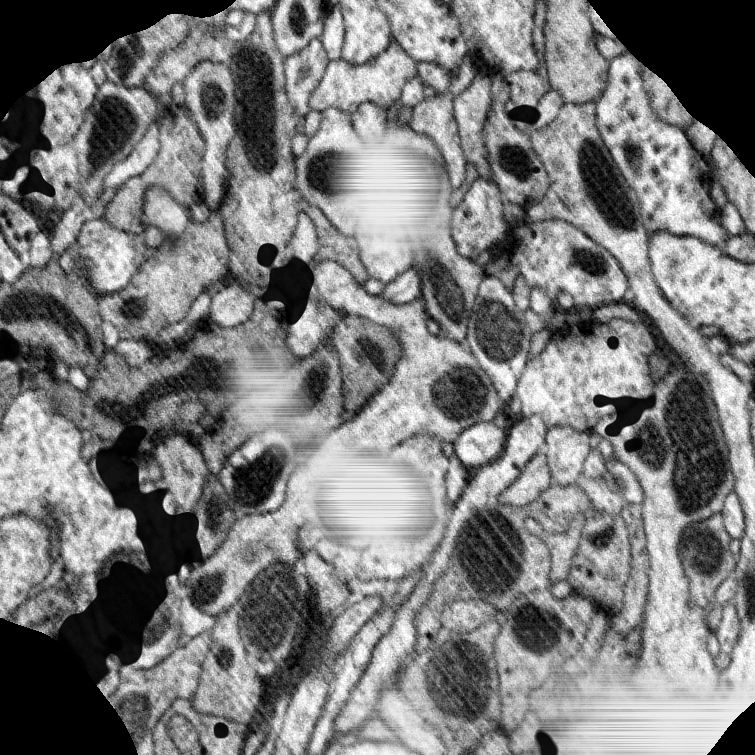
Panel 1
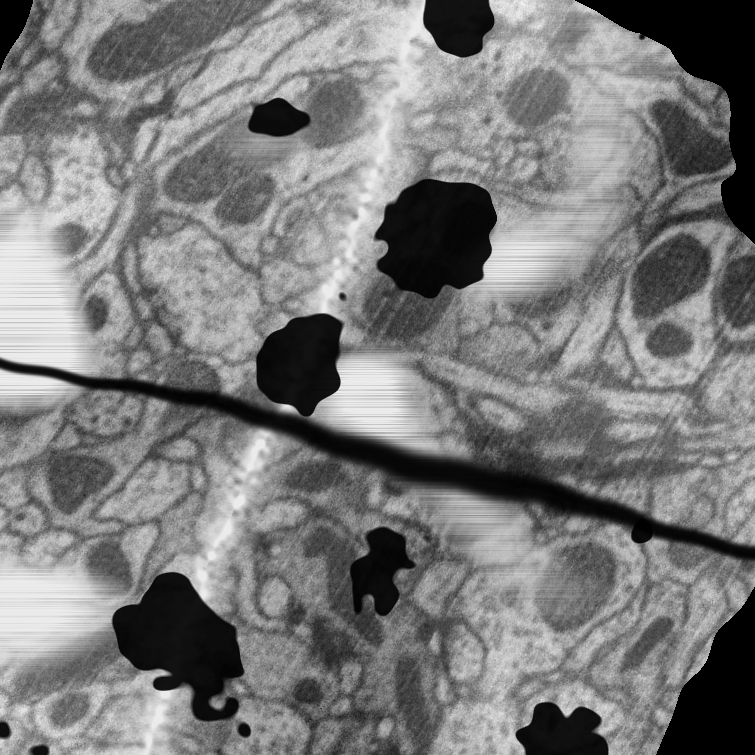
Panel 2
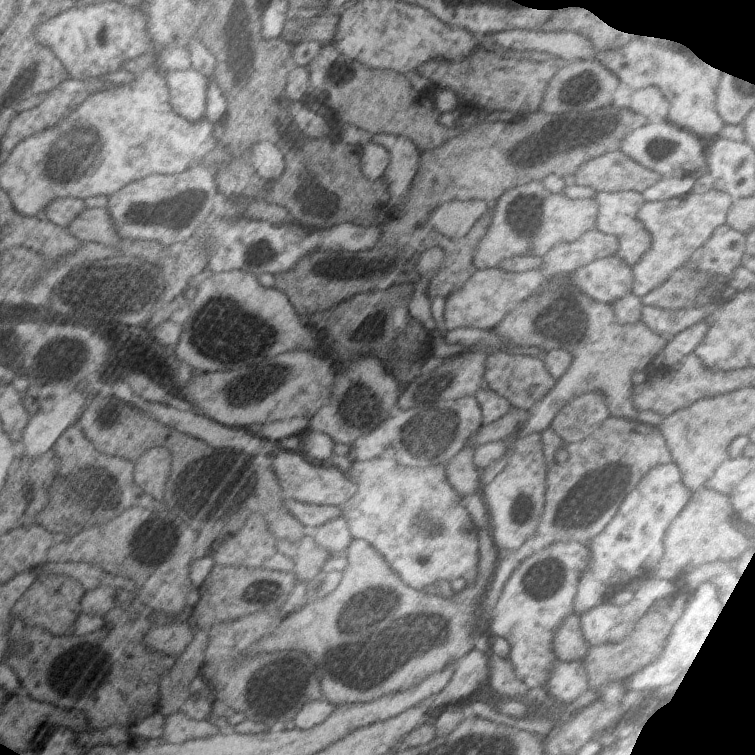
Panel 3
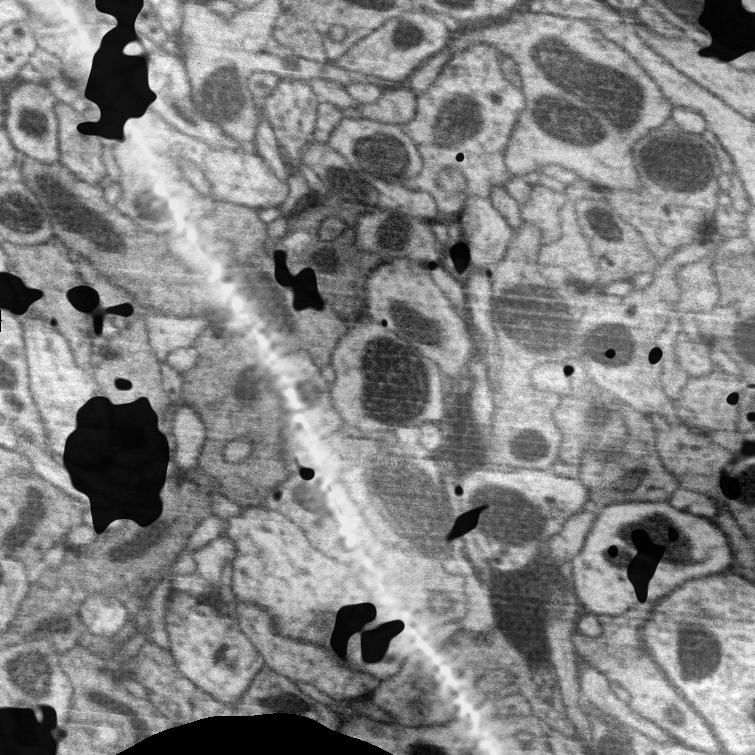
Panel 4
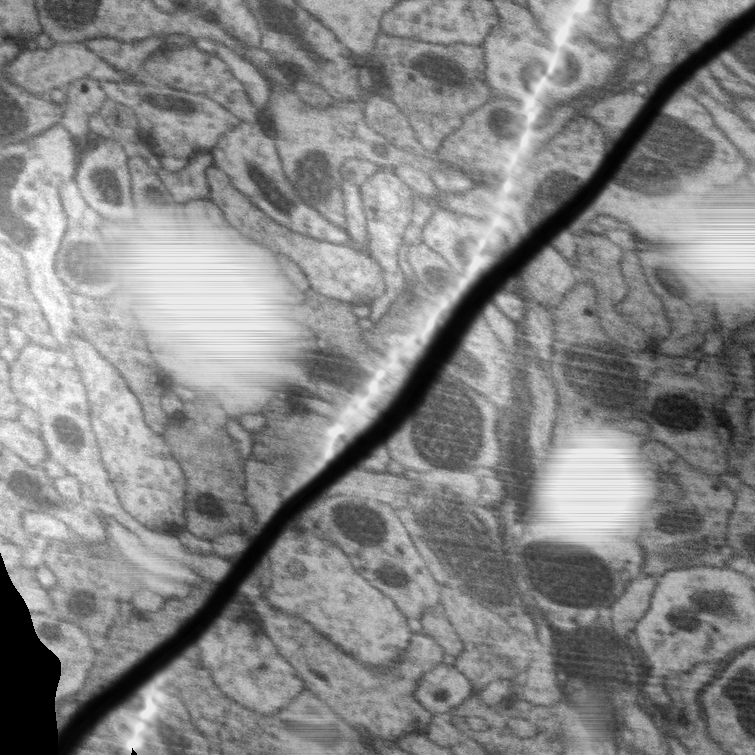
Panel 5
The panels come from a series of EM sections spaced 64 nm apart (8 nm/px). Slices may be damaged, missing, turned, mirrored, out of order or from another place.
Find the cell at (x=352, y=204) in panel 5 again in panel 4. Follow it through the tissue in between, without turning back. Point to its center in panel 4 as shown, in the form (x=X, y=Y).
(x=268, y=148)

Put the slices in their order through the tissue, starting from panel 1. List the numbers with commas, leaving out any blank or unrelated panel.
1, 2, 3, 4, 5

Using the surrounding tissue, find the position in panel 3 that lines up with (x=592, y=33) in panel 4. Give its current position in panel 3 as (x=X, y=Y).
(x=433, y=677)

